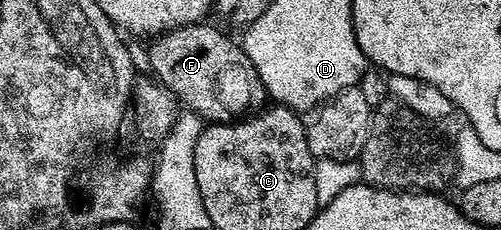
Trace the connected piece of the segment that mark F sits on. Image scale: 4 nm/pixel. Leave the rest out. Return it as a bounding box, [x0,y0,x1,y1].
[148,21,265,123]

